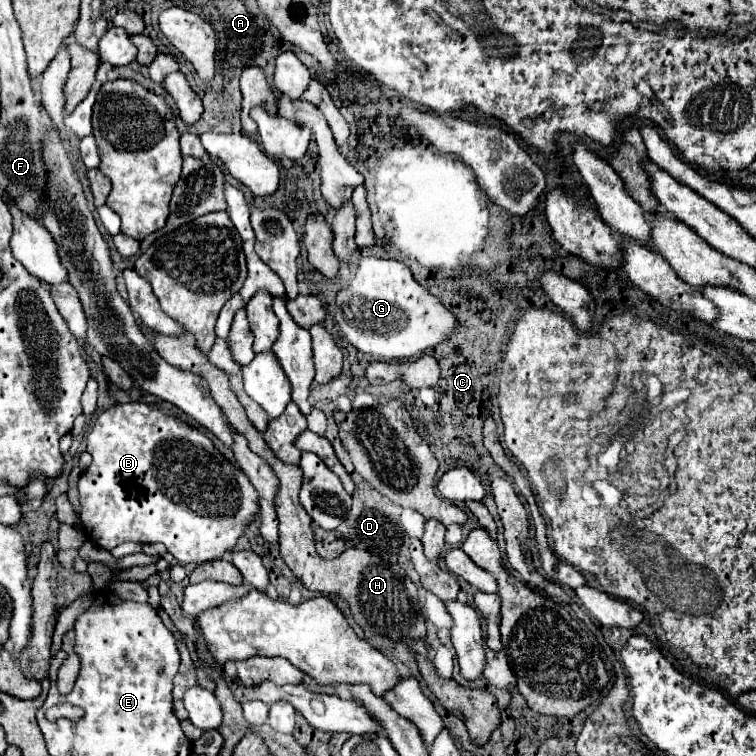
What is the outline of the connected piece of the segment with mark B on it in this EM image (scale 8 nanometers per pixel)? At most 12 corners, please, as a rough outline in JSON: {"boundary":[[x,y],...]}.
{"boundary":[[144,402],[104,410],[78,480],[94,544],[232,550],[256,490]]}

